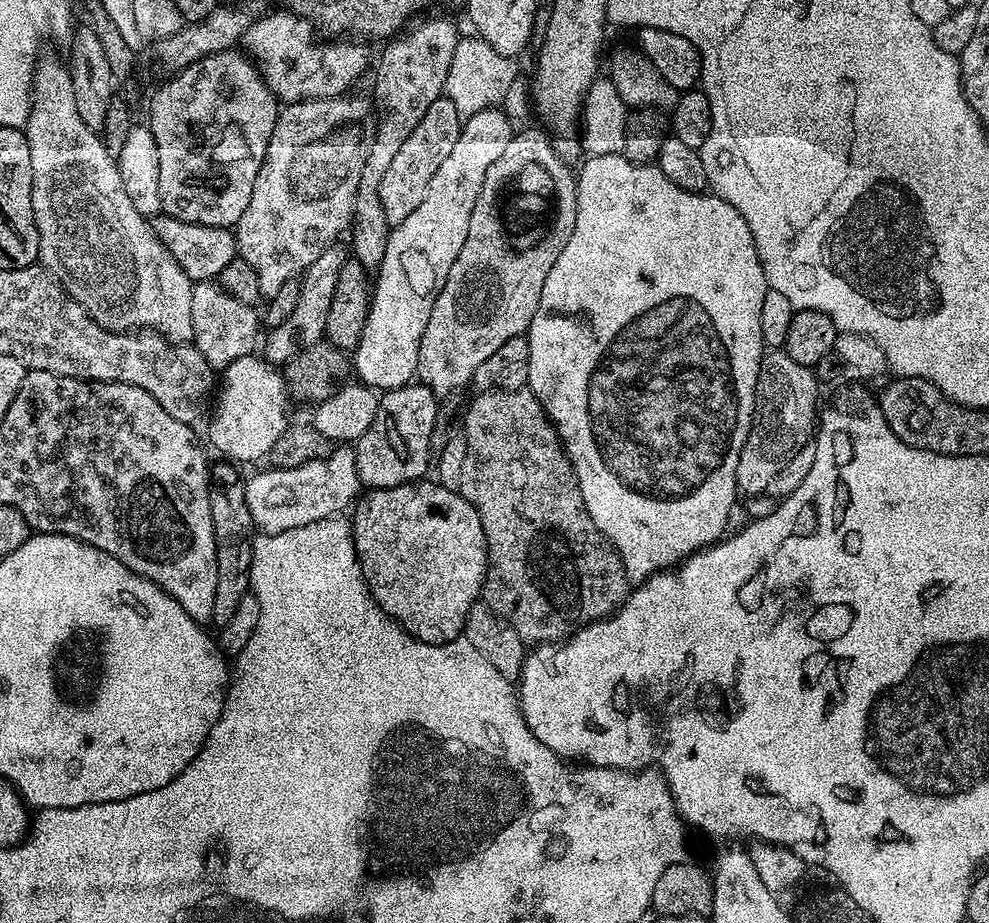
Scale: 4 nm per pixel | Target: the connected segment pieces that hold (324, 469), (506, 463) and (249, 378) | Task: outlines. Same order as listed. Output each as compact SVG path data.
M336 446L327 456L306 462L293 468L277 468L268 466L265 472L256 472L244 480L246 490L246 506L250 506L250 514L254 518L257 529L261 533L271 534L294 530L298 526L310 526L310 522L329 520L330 517L343 513L344 507L351 505L357 499L362 485L358 478L356 465L356 449L352 446Z
M526 386L519 388L518 390L494 390L493 392L480 392L476 394L476 397L472 400L472 405L467 405L466 411L462 416L462 435L466 438L466 458L462 461L462 478L460 479L459 493L466 498L466 502L470 502L470 506L474 506L474 510L478 510L478 518L482 518L482 530L484 531L484 537L486 538L486 546L488 547L488 574L484 577L484 586L482 589L483 603L488 604L501 616L504 621L513 628L518 635L523 638L525 645L539 646L542 644L555 644L562 640L567 640L572 633L577 632L579 628L584 628L588 624L593 624L596 620L603 620L606 616L611 616L613 612L619 609L620 605L628 599L628 593L630 591L630 581L626 570L624 569L624 563L622 558L616 552L616 548L613 544L601 534L598 530L598 526L594 526L594 518L590 518L590 514L586 510L586 502L582 502L582 490L578 486L578 478L576 472L572 468L572 463L569 462L567 454L564 452L564 443L560 440L560 436L556 433L556 426L553 424L552 419L546 414L544 407L538 402L538 398L530 389Z
M253 354L238 358L238 362L230 362L230 366L222 369L221 376L224 377L221 380L219 377L218 395L210 412L209 442L224 455L221 457L241 465L260 460L263 456L265 459L271 453L274 442L278 442L278 434L282 434L286 427L284 415L290 405L290 393L283 371Z

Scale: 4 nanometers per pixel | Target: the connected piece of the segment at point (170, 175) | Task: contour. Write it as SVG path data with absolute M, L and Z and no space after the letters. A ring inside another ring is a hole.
M240 50L210 54L181 68L179 72L168 79L172 80L166 81L152 96L152 121L150 121L154 142L158 142L158 194L162 194L163 215L173 216L182 222L194 222L202 226L232 228L238 222L238 218L242 218L246 205L250 203L250 190L254 190L254 178L258 178L258 170L264 161L266 146L270 142L270 134L274 134L278 101L271 90L264 85L260 69Z

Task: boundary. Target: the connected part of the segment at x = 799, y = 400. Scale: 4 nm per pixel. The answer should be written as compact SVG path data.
M782 350L765 351L764 357L760 359L760 375L756 381L756 405L752 411L752 425L740 451L738 470L736 471L737 489L745 497L767 493L770 478L774 478L774 474L778 474L778 470L782 470L782 466L786 466L786 462L799 448L809 443L818 424L816 387L818 387L818 381L813 369L794 362L794 358L790 358Z

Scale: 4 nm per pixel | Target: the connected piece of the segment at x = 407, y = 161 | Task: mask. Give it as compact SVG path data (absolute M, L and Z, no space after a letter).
M445 95L439 96L431 104L430 110L426 110L422 122L418 122L418 126L414 126L410 138L406 138L406 142L402 142L402 147L398 149L398 154L394 154L394 159L390 161L386 175L382 177L382 186L380 187L382 210L386 210L386 222L389 226L406 222L408 215L414 214L414 210L418 210L418 202L422 202L422 198L426 198L430 178L434 178L434 173L450 154L454 142L458 142L461 123L462 119L454 103Z

